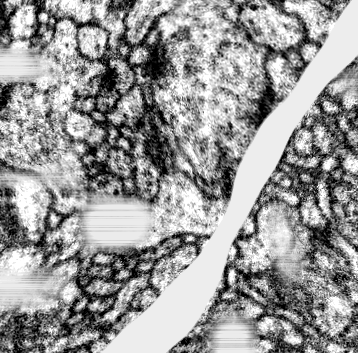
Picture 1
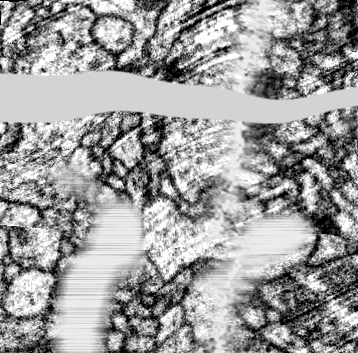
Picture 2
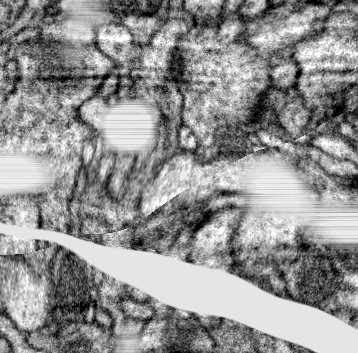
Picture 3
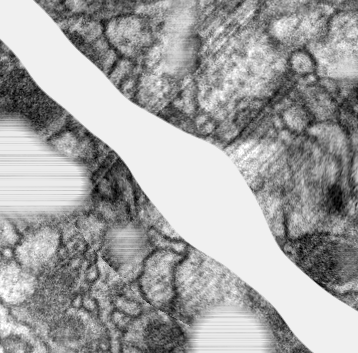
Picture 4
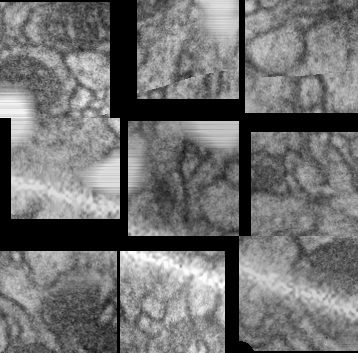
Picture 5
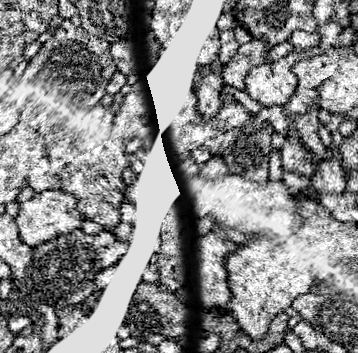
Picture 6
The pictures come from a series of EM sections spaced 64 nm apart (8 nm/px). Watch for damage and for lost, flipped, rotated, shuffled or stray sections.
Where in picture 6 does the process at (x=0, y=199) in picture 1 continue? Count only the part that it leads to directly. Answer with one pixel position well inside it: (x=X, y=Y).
(x=49, y=214)

